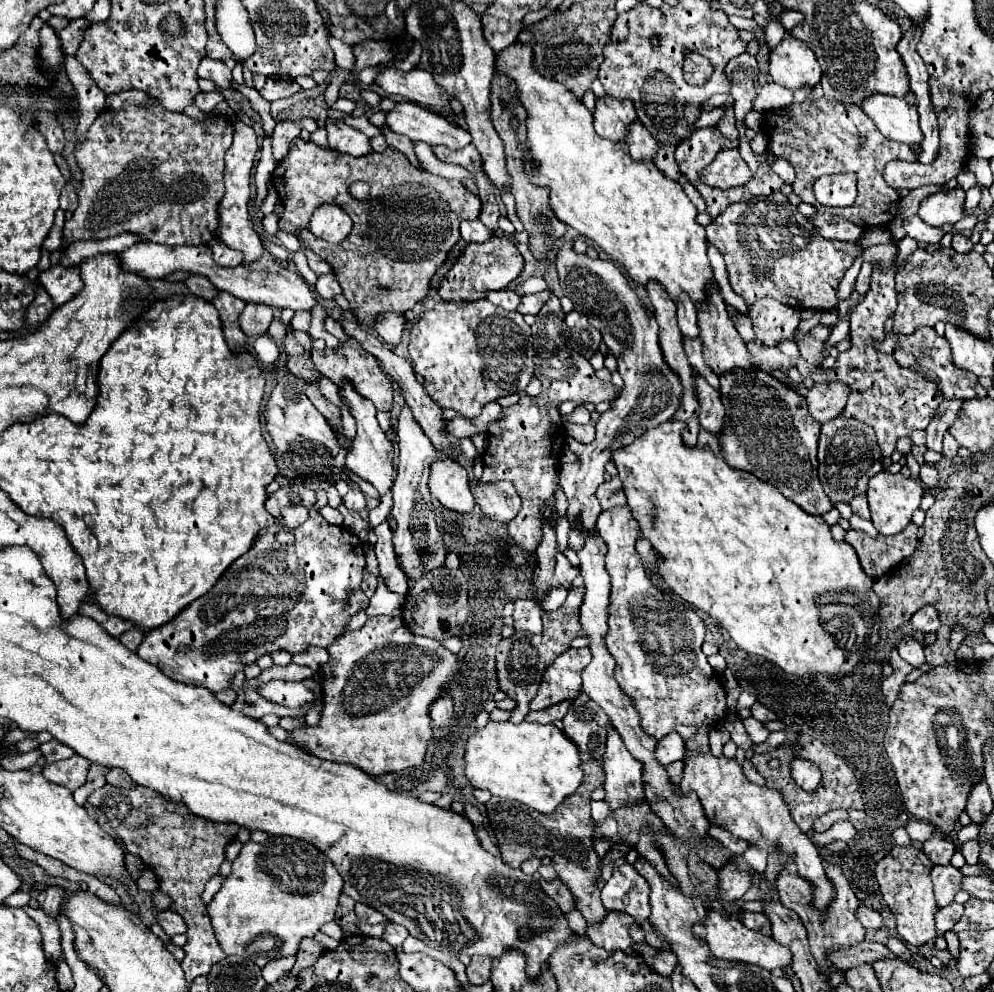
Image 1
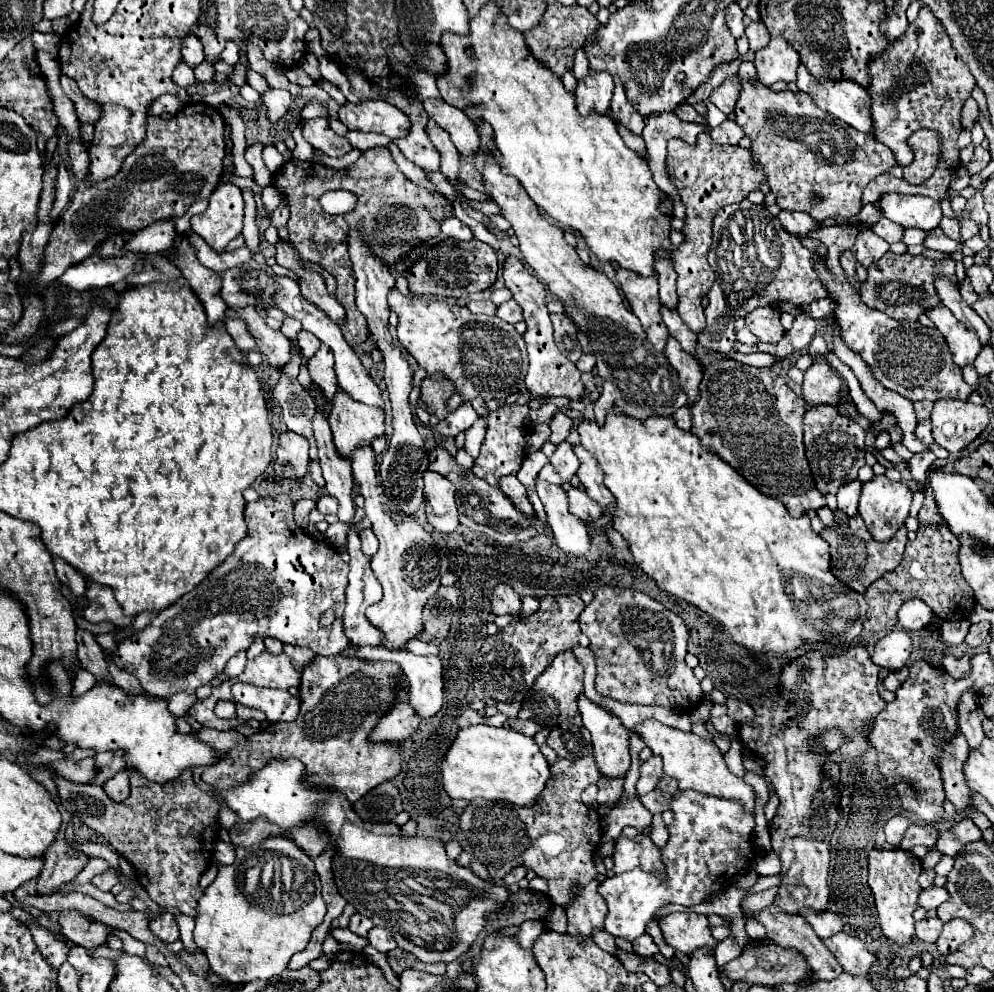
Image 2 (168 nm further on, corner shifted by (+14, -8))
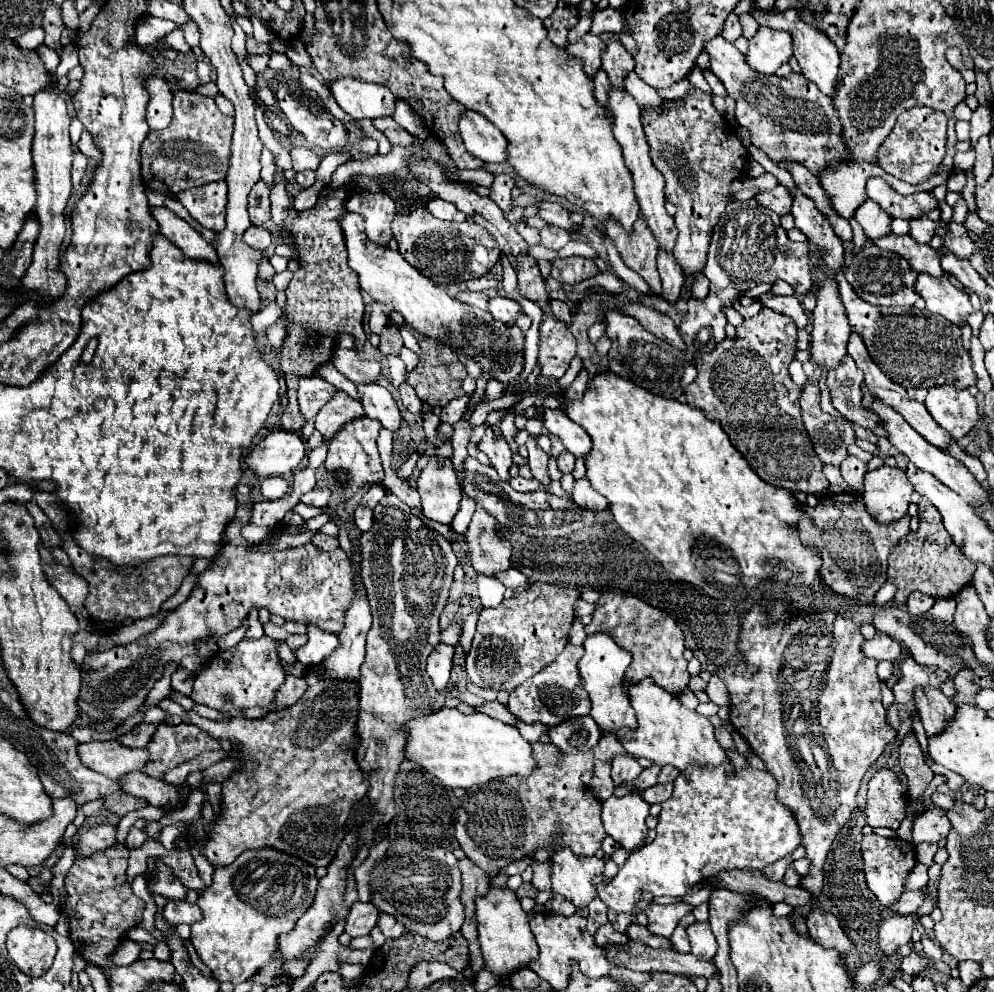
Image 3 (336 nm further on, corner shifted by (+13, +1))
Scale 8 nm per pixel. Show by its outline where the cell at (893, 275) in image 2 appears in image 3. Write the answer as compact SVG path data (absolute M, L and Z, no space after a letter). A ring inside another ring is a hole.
M865 245L851 257L851 261L847 261L845 279L853 291L857 291L857 295L871 305L913 305L919 299L919 295L913 291L917 271L911 269L911 265L897 253L879 249L875 245Z

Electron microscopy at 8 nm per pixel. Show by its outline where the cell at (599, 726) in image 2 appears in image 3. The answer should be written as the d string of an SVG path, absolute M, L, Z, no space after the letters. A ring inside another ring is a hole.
M607 633L587 635L587 639L583 641L583 647L585 647L585 655L579 661L579 671L583 677L583 687L589 693L591 703L593 703L589 715L595 719L595 723L599 725L601 731L617 733L617 729L621 729L621 727L635 729L635 725L637 725L635 713L633 713L627 693L623 691L623 677L633 659L631 653L627 649L621 649L613 641L613 637L609 637Z

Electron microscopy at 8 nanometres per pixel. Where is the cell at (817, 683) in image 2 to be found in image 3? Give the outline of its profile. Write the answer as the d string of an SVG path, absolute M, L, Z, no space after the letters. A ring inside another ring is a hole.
M765 595L759 605L747 611L741 619L741 643L737 643L741 657L721 665L717 675L727 685L731 697L729 721L749 743L751 751L761 757L765 767L775 775L779 783L777 799L795 813L799 823L803 837L801 845L811 859L811 871L801 879L801 887L819 893L827 851L857 807L859 783L897 735L885 719L877 661L861 653L865 637L861 635L859 625L851 617L837 615L831 609L811 615L797 613L789 617L789 621L787 613L789 605L785 601Z

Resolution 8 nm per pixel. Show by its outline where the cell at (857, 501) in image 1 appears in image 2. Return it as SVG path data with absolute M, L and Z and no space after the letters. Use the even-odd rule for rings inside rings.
M848 482L848 484L844 484L838 490L838 494L836 494L836 498L838 498L838 510L846 512L848 516L856 516L858 514L860 488L862 488L860 482Z

